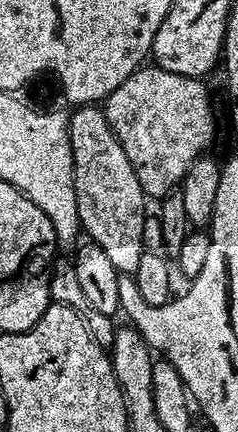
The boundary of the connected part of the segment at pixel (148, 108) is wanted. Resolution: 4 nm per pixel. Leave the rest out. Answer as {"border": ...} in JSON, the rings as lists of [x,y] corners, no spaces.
{"border":[[[155,64],[141,65],[139,70],[130,75],[126,80],[122,80],[122,84],[118,84],[118,88],[114,88],[114,92],[110,92],[110,96],[105,98],[102,103],[102,109],[106,120],[110,124],[110,128],[114,132],[114,136],[118,140],[118,144],[122,144],[122,152],[126,152],[126,160],[130,160],[130,164],[134,168],[134,176],[138,176],[138,184],[142,184],[145,195],[149,199],[161,200],[166,195],[173,193],[184,181],[186,172],[190,168],[190,164],[196,161],[205,153],[204,150],[216,138],[216,110],[212,107],[212,94],[204,87],[205,83],[199,78],[191,78],[190,76],[178,76],[174,72],[166,72],[161,66]]]}

